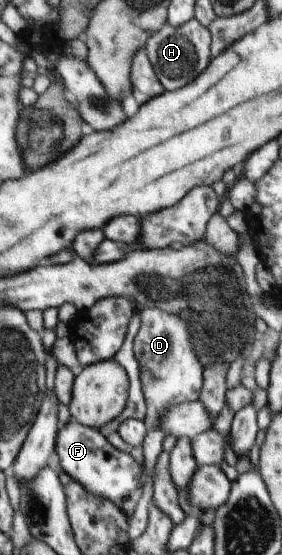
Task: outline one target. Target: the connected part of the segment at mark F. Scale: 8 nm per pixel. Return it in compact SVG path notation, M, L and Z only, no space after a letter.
M71 419L57 434L56 461L73 480L84 485L93 495L114 501L122 505L126 497L136 497L141 483L143 466L139 465L131 454L115 448L98 429L80 424Z

